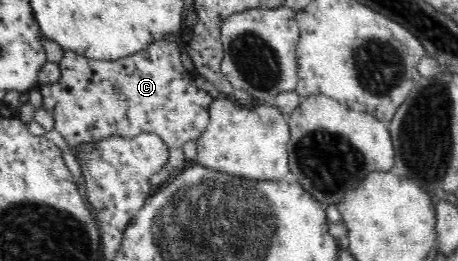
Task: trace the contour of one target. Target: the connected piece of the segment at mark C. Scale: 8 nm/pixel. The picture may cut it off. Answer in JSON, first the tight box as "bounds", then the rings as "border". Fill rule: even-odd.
{"bounds":[40,39,212,186],"border":[[[168,39],[155,41],[146,49],[116,61],[94,60],[65,50],[63,58],[58,63],[61,69],[58,81],[40,85],[43,96],[42,106],[52,113],[54,128],[62,134],[72,151],[78,144],[89,144],[110,136],[129,138],[144,132],[160,136],[168,146],[170,158],[158,173],[150,177],[150,184],[152,186],[164,184],[188,164],[182,148],[184,143],[198,139],[210,121],[208,109],[210,109],[212,97],[196,86],[191,72],[180,60],[182,52],[174,40]]]}

